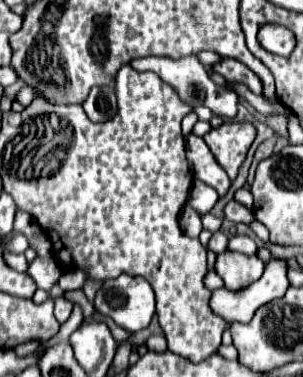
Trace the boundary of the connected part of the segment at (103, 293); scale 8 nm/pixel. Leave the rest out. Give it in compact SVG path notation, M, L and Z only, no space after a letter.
M120 275L98 289L94 309L134 333L148 327L154 315L154 291L142 277Z

